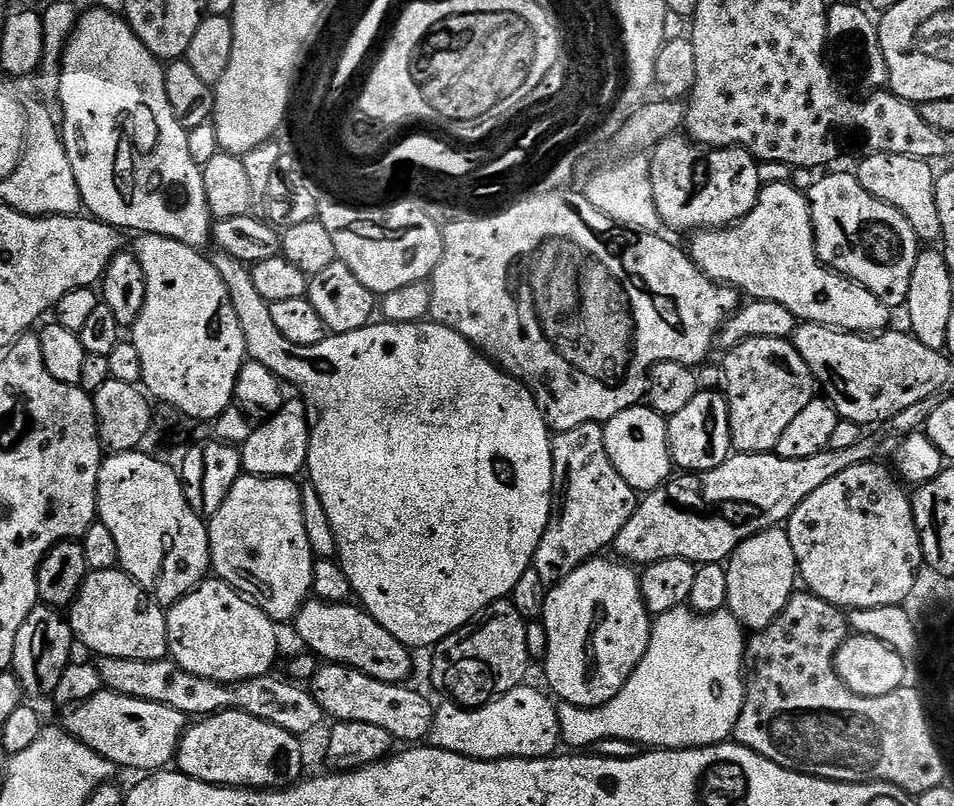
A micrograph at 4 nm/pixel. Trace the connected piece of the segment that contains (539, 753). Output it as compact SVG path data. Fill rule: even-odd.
M521 686L505 696L483 704L480 708L465 708L454 702L444 702L435 709L429 732L429 745L475 760L540 760L561 747L557 705L551 695L543 696L536 688Z

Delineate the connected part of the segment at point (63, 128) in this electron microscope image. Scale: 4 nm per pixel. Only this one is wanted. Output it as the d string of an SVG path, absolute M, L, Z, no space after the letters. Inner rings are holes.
M96 8L85 16L83 13L77 19L60 62L58 108L64 111L64 120L62 116L59 129L74 170L74 182L78 182L83 207L111 228L129 228L132 234L165 236L199 249L204 246L200 244L209 243L214 223L205 200L201 165L190 158L188 133L170 110L161 61L146 50L132 33L128 21L117 13L116 16L104 8Z

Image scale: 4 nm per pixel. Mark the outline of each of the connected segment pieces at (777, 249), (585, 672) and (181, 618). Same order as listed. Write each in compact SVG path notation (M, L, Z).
M768 182L760 189L754 210L735 226L719 230L701 230L691 237L690 257L696 267L718 284L727 284L752 300L769 300L786 306L797 321L821 324L842 332L879 334L889 327L890 310L866 286L855 283L820 263L812 225L812 208L808 197L792 182Z
M593 558L580 564L565 580L547 589L542 623L548 639L548 652L542 659L548 684L563 703L574 708L601 708L626 686L630 674L642 662L654 623L642 598L640 577L635 567L619 559Z
M205 579L193 592L187 592L181 600L167 609L168 656L182 670L198 678L213 680L219 684L237 684L250 678L269 675L276 664L276 651L280 644L276 641L277 625L259 606L247 596L235 592L225 580Z

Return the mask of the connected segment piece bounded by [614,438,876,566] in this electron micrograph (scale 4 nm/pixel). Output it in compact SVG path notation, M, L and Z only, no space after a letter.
M861 438L857 444L846 450L825 450L814 454L814 458L783 460L772 452L746 452L729 455L725 464L709 472L680 474L680 477L677 475L669 479L667 484L647 493L637 503L630 522L626 522L626 526L622 526L618 534L614 545L615 555L632 566L657 564L670 558L689 560L697 566L724 564L743 540L765 528L783 525L792 517L796 507L810 494L814 494L814 490L818 490L818 486L830 482L834 474L850 470L850 466L869 463L875 457L872 456L875 452L875 442Z

